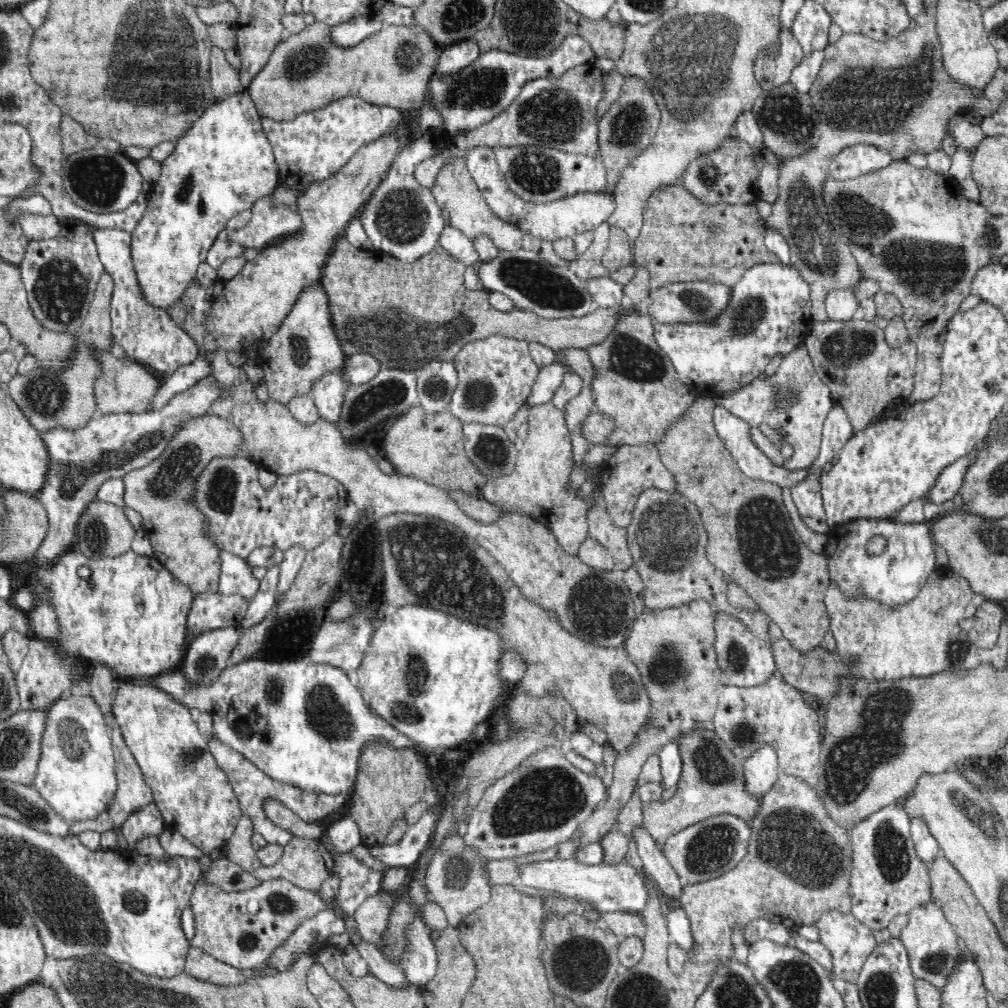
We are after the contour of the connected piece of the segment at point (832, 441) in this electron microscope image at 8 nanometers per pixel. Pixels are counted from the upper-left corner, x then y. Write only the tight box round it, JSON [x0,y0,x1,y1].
[819,403,855,465]

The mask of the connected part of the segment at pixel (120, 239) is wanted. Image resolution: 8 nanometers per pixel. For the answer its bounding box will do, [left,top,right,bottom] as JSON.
[92,229,201,377]

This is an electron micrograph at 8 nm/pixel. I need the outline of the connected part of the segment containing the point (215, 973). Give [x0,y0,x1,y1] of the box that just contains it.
[184,948,250,986]

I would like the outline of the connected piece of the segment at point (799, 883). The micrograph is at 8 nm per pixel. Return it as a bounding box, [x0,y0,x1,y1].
[678,772,852,964]

